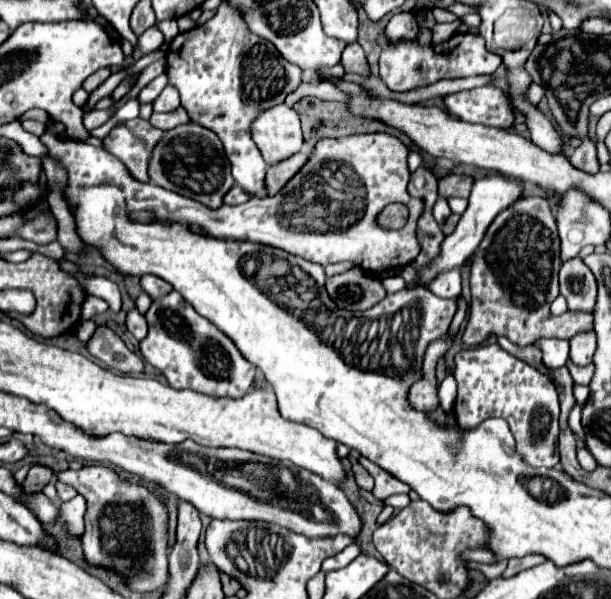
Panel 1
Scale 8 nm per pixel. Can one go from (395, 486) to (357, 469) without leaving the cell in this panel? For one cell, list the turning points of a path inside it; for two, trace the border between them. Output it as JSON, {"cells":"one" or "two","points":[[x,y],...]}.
{"cells":"two","points":[[359,463],[363,465],[363,467],[371,474],[371,477],[375,479],[375,487],[373,487],[373,490],[370,491]]}

